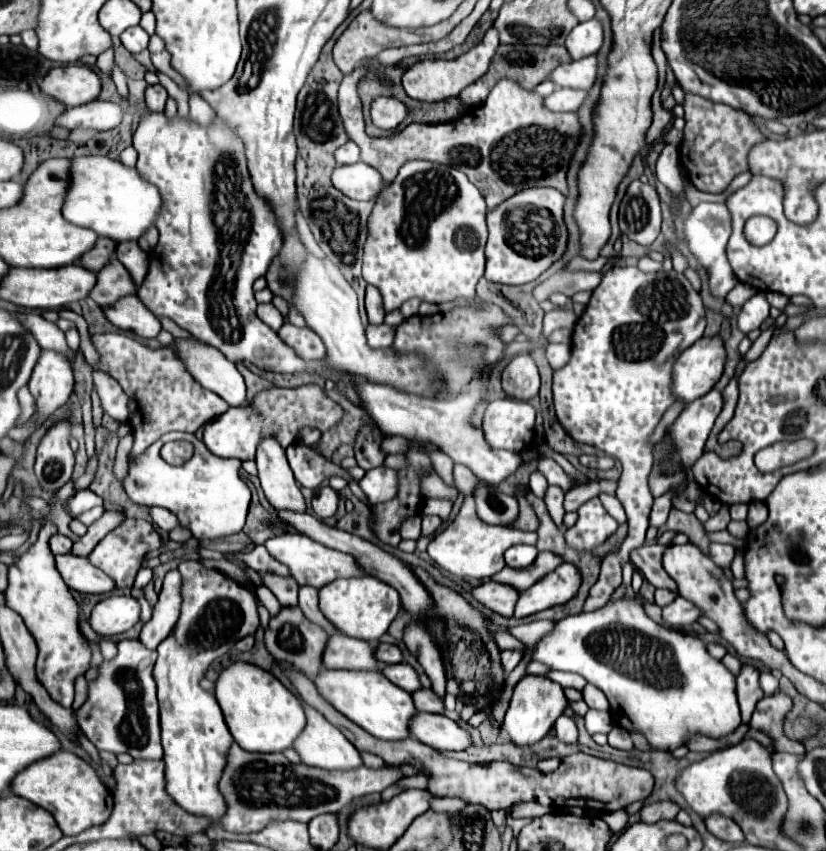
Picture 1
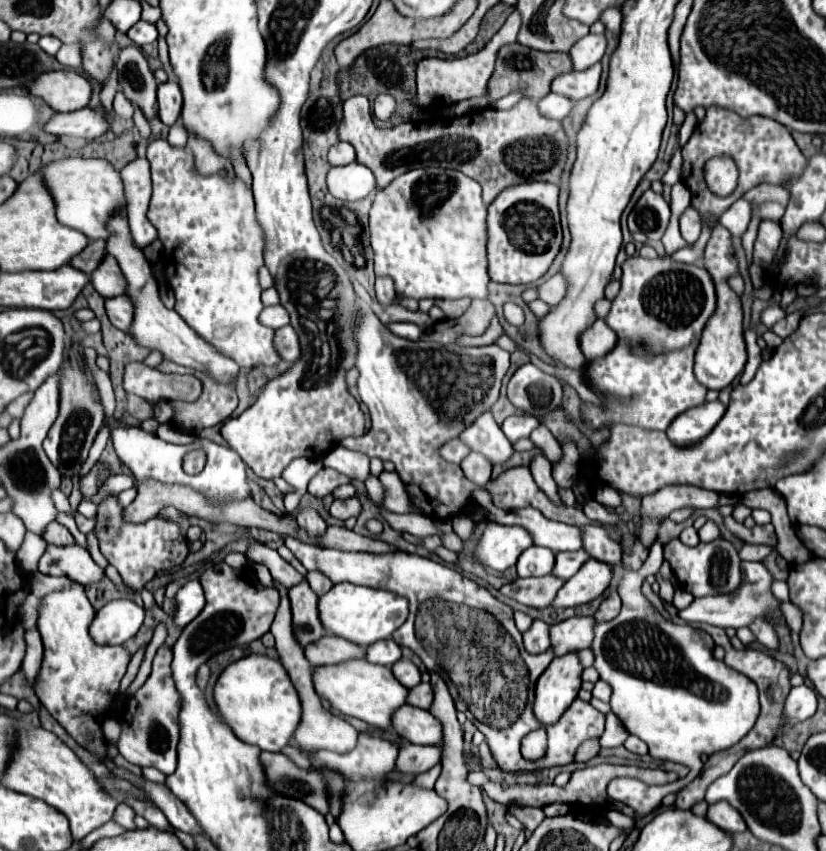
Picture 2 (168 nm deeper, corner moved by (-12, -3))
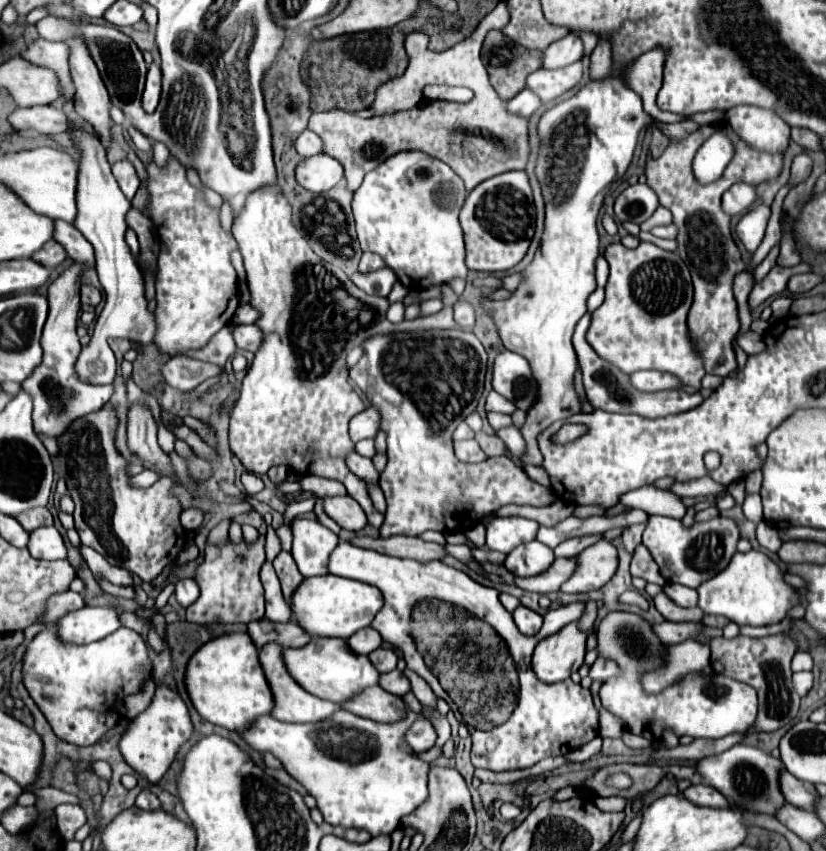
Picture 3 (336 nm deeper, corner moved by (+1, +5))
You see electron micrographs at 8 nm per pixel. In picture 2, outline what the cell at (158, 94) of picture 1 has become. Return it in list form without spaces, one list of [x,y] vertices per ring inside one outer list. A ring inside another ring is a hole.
[[[166,81],[158,85],[158,117],[164,125],[176,123],[182,109],[182,93],[176,81]]]

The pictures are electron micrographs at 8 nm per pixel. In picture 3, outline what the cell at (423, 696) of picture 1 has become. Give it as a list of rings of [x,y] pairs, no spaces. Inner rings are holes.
[[[399,669],[381,675],[379,685],[381,685],[385,691],[389,691],[389,693],[393,693],[393,695],[399,695],[399,697],[403,697],[403,695],[407,695],[407,693],[411,691],[409,679],[407,679]]]

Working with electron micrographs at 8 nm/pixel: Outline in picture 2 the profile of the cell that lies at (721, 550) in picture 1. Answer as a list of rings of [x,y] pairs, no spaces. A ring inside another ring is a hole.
[[[742,561],[742,583],[736,591],[728,593],[728,595],[712,595],[712,597],[700,597],[694,599],[690,607],[682,609],[678,615],[688,621],[688,623],[708,623],[708,625],[716,625],[716,627],[748,627],[752,625],[756,619],[764,619],[770,625],[776,625],[782,617],[780,611],[780,601],[772,595],[770,587],[772,587],[772,573],[766,569],[764,563],[748,563]]]

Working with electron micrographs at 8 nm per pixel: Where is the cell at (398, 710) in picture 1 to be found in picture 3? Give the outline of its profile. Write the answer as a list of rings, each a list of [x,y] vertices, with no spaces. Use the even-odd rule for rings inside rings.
[[[313,637],[313,641],[301,649],[285,649],[285,665],[291,677],[309,693],[319,699],[329,699],[337,705],[351,701],[365,687],[379,685],[379,671],[373,667],[369,657],[355,655],[345,639]]]

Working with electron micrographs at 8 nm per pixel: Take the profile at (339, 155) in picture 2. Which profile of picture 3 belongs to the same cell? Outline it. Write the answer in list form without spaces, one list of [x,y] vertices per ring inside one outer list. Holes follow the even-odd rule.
[[[305,131],[305,133],[301,133],[301,137],[297,137],[295,147],[301,157],[319,155],[321,153],[321,137],[317,137],[313,131]]]

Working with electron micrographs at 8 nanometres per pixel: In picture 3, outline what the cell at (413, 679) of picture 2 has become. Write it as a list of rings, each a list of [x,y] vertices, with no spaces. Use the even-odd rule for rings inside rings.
[[[383,647],[381,649],[375,649],[369,655],[369,659],[371,659],[371,663],[375,665],[375,669],[379,673],[389,673],[389,671],[393,671],[397,667],[397,655],[391,649],[383,649]]]

